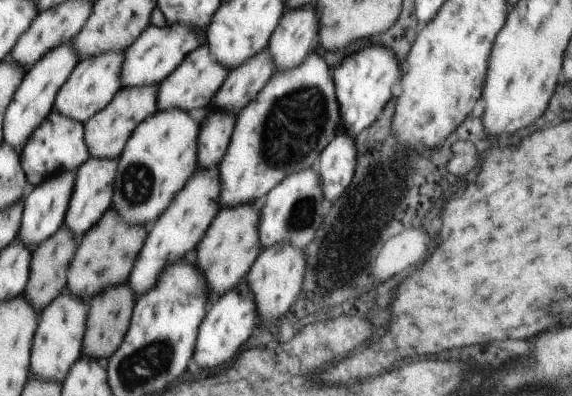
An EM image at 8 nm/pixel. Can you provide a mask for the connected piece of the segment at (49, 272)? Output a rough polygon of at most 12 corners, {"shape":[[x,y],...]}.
{"shape":[[66,225],[39,245],[25,291],[42,312],[65,291],[75,258]]}

